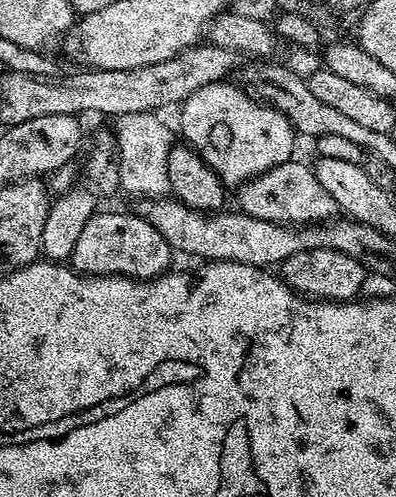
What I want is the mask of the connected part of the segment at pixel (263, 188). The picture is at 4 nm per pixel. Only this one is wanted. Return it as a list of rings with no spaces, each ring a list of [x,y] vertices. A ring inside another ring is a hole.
[[[298,158],[272,166],[259,176],[253,176],[237,189],[237,207],[244,215],[260,218],[265,222],[301,226],[329,222],[339,215],[336,202],[332,202],[328,190],[320,186],[313,167],[301,164]]]

